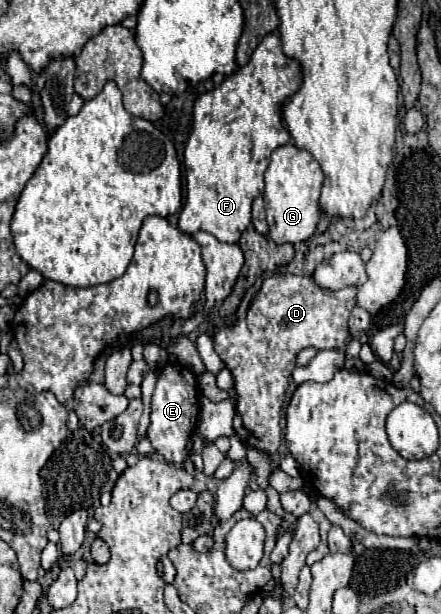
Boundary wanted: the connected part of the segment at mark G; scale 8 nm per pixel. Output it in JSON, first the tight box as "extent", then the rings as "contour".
{"extent":[264,143,324,245],"contour":[[[286,143],[278,147],[272,153],[270,165],[264,173],[264,207],[266,207],[266,221],[270,227],[268,237],[282,245],[282,243],[300,243],[308,239],[318,225],[320,219],[320,207],[318,207],[318,197],[320,189],[324,183],[324,173],[316,159],[292,143]]]}

